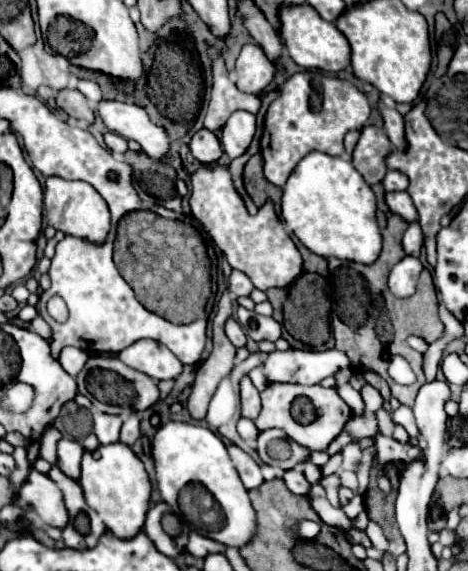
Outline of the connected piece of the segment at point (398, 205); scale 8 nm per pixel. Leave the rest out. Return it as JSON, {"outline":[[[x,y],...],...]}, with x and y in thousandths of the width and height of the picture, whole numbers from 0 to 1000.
{"outline":[[[865,335],[827,338],[827,342],[823,342],[823,356],[831,359],[835,373],[853,377],[861,387],[870,387],[870,391],[891,387],[891,366],[887,366],[874,338],[865,338]]]}

